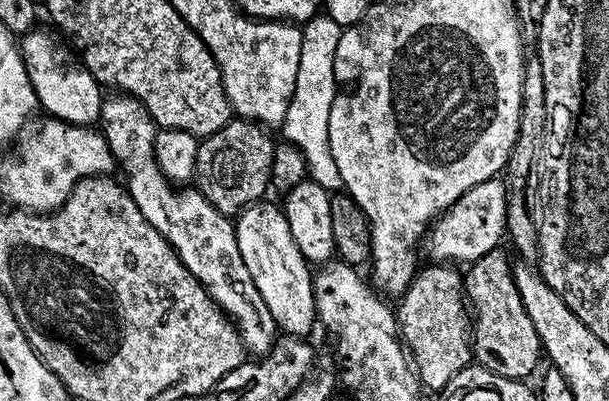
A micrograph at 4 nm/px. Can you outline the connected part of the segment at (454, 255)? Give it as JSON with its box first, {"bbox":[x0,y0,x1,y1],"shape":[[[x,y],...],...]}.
{"bbox":[424,177,507,265],"shape":[[[498,177],[468,189],[468,193],[457,199],[443,215],[439,215],[429,228],[424,247],[430,250],[434,258],[431,260],[469,265],[484,257],[484,253],[495,250],[501,244],[498,242],[507,234],[506,195],[507,184]]]}

